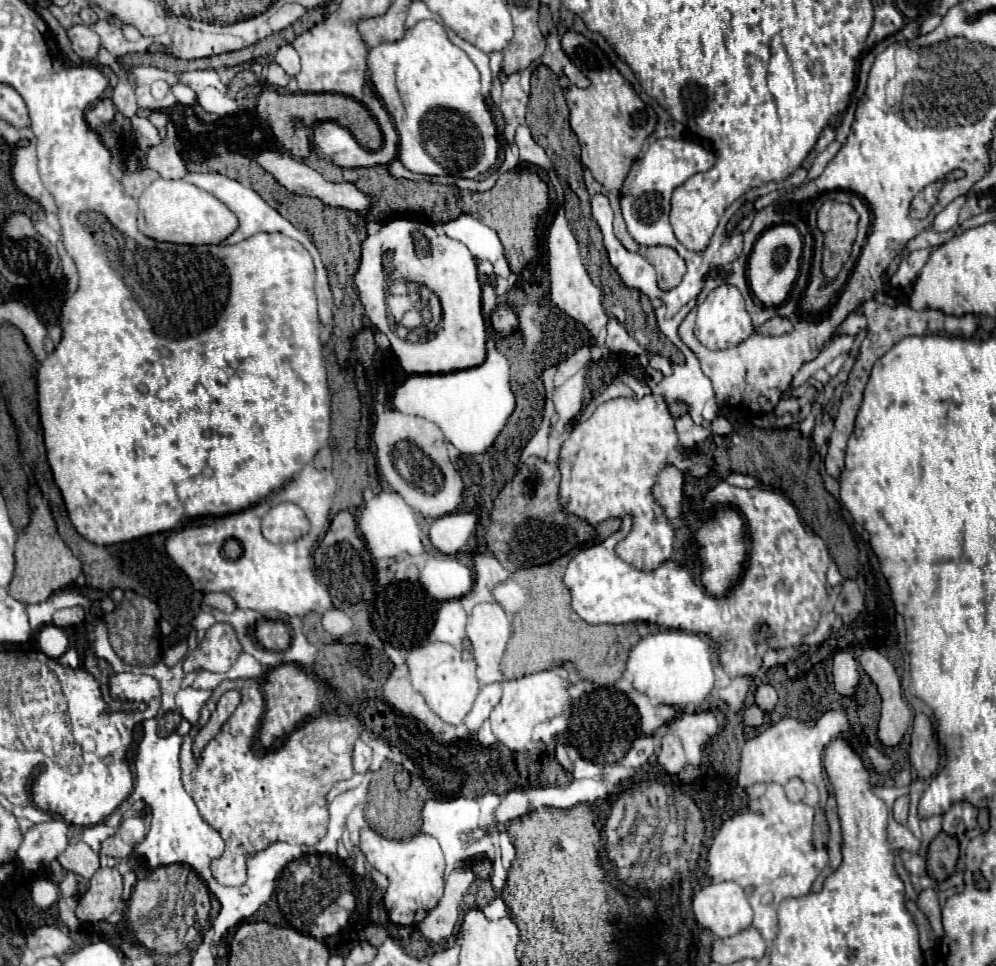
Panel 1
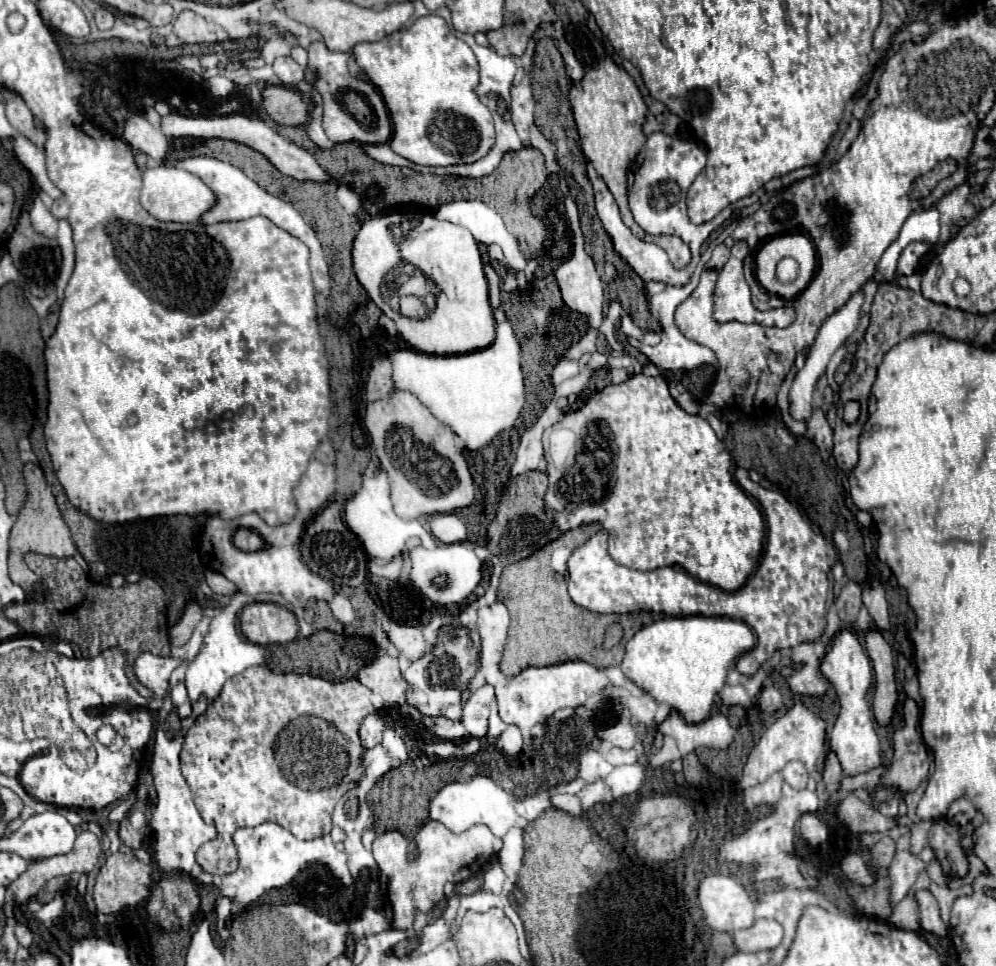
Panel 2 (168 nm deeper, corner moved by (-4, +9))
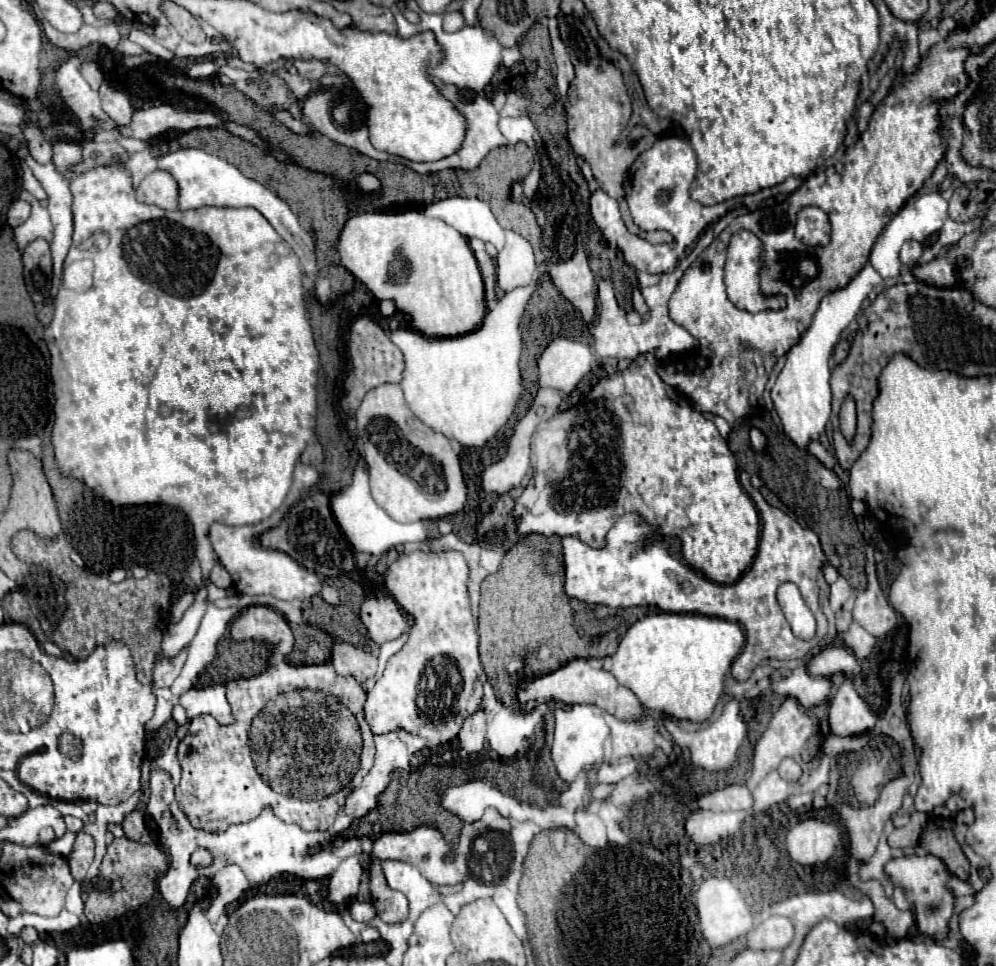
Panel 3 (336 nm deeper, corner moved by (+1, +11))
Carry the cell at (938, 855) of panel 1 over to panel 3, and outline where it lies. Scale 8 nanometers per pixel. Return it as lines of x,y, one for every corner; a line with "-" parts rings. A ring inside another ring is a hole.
932,816
926,824
926,832
922,832
922,836
920,836
920,846
924,848
924,852
934,854
940,860
944,860
944,864
956,878
968,880
970,862
954,838
950,820

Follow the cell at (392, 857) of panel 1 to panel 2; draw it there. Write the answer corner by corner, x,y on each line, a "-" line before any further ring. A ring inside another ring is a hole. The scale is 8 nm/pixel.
429,820
427,824
423,824
419,828
419,832
415,834
415,842
411,844
401,832
383,832
377,834
377,838
373,840
373,856
375,862
380,869
380,893
385,896
385,914
389,918
389,922
393,924
393,928
397,930
409,930
413,926
415,920
415,912
429,912
439,900
443,900
445,892
443,886
445,882
463,882
471,876
475,876
477,872
481,872
481,868
487,864
487,860
497,854
501,850
501,840
497,836
491,834
491,830
487,826
473,826
471,830
463,832
463,834
451,834
441,822

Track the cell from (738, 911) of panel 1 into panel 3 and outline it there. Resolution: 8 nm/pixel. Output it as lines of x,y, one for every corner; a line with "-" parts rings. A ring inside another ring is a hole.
708,878
696,892
696,910
700,920
700,930
712,948
722,948
732,940
746,936
752,930
750,908
740,894
740,890
728,878

